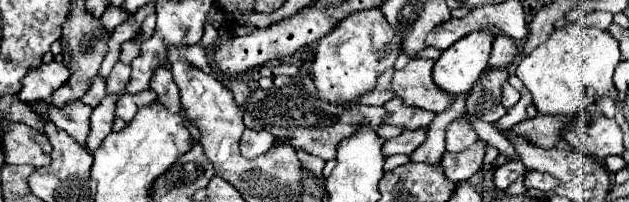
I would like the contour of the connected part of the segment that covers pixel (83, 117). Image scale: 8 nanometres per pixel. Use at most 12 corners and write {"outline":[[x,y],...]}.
{"outline":[[50,105],[48,119],[86,147],[92,107]]}

